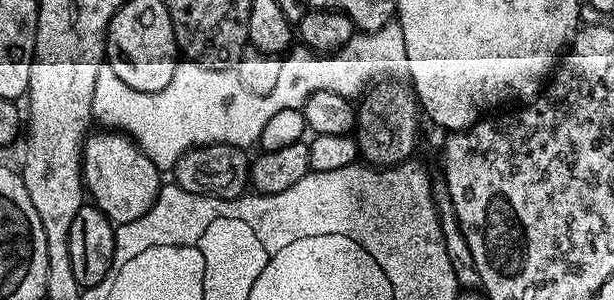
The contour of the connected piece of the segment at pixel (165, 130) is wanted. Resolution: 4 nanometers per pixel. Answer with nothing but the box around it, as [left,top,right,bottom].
[92,21,408,171]

